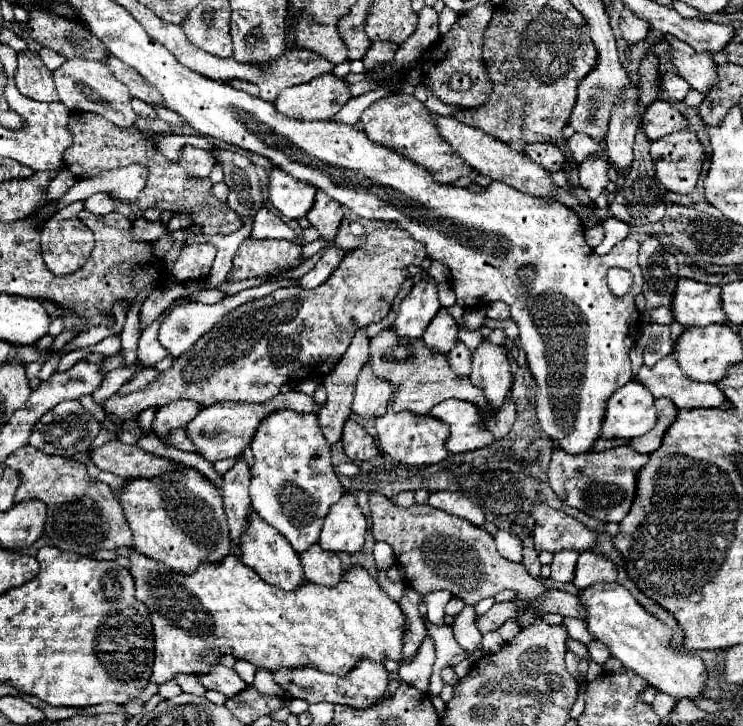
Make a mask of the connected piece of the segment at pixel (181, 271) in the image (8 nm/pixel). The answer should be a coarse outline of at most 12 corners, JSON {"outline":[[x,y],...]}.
{"outline":[[214,244],[184,246],[172,268],[180,282],[204,280]]}

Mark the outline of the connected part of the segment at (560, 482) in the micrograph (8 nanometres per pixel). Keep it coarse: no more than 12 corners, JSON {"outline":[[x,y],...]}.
{"outline":[[628,444],[552,452],[548,480],[566,506],[620,522],[648,456]]}

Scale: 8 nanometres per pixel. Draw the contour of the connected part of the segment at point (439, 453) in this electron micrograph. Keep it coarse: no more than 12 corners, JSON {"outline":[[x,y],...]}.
{"outline":[[428,414],[376,418],[380,450],[408,466],[438,464],[448,424]]}

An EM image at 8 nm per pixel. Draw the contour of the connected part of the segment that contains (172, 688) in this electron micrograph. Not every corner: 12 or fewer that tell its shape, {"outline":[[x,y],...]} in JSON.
{"outline":[[174,680],[160,684],[160,698],[180,694],[180,686]]}

